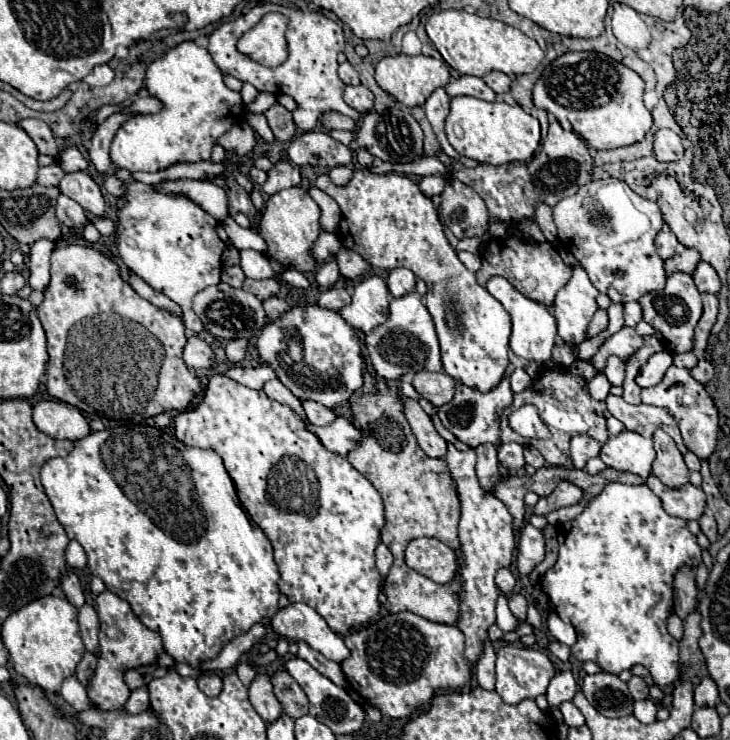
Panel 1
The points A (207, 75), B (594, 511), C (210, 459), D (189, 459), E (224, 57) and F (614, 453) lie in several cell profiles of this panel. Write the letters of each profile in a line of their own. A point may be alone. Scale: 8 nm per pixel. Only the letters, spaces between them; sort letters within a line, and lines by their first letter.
A
B
C D
E
F

